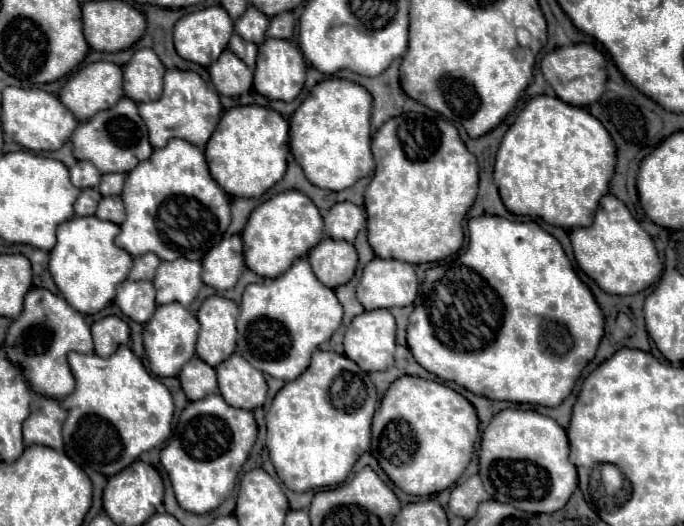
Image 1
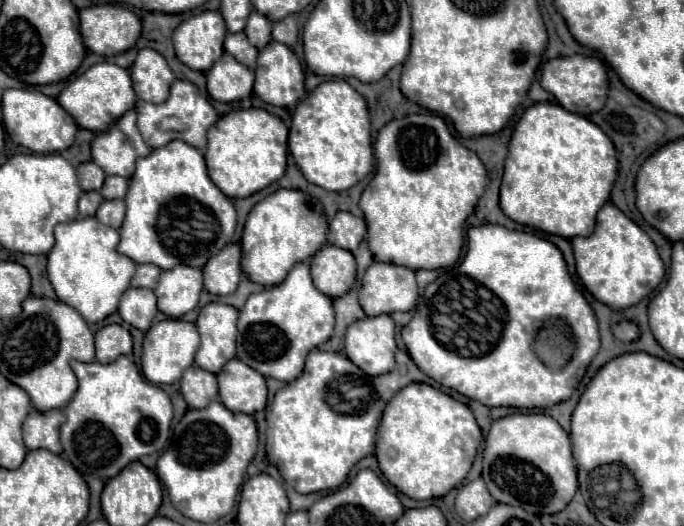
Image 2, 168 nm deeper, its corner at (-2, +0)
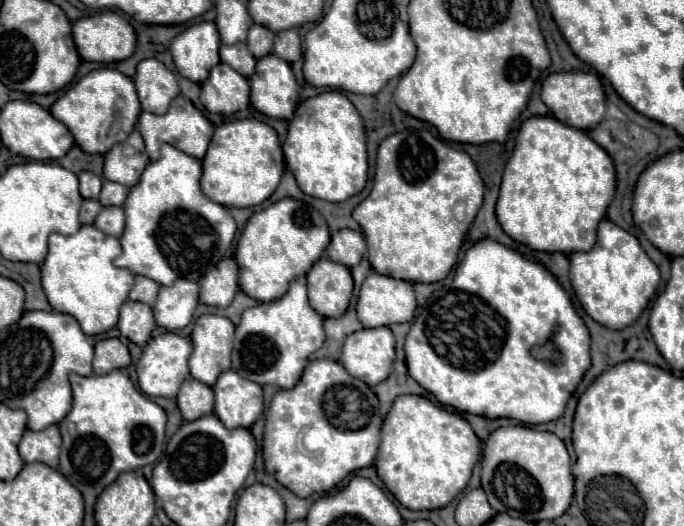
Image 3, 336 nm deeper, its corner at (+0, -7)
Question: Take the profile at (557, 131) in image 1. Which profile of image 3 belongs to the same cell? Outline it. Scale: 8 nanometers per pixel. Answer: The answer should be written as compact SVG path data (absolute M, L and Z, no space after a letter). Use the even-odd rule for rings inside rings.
M531 117L527 121L521 123L519 127L519 133L515 137L515 149L505 165L505 171L503 171L503 181L501 181L501 191L499 191L499 199L497 199L497 207L495 207L495 213L497 213L497 221L499 225L503 227L503 231L517 243L533 249L533 251L547 251L547 253L563 253L563 255L571 255L575 251L589 251L593 245L595 245L595 237L597 237L597 225L599 221L605 217L607 213L607 207L611 203L615 195L615 167L613 167L613 161L611 157L607 155L607 151L603 147L599 147L585 131L581 129L573 129L569 125L563 125L561 121L557 121L555 117Z

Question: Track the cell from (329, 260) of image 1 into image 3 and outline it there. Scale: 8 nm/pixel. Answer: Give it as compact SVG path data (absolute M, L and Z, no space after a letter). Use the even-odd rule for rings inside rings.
M319 259L307 273L309 303L321 317L341 317L353 295L353 277L347 267Z

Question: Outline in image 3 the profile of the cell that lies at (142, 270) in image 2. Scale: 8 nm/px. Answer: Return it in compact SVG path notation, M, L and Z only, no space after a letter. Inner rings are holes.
M137 275L135 277L135 285L133 285L131 293L129 293L129 299L131 301L141 301L141 303L147 303L147 305L153 305L153 301L157 299L157 293L159 293L159 285L153 279L147 279L147 277Z

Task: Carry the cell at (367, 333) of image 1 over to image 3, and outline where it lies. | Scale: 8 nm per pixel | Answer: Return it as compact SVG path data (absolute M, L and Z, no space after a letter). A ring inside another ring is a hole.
M389 327L361 329L345 339L339 363L351 377L365 381L369 387L381 383L391 373L395 361L395 337Z

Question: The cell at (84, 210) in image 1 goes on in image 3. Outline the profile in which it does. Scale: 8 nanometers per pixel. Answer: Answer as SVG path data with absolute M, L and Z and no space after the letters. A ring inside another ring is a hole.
M85 199L83 205L81 205L81 213L79 213L79 219L83 225L91 225L97 217L97 213L101 211L101 203L95 201L95 199Z

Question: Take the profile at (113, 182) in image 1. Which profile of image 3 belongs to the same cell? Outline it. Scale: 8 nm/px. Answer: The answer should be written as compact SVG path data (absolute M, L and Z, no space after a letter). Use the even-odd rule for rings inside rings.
M103 181L103 189L101 189L101 195L99 195L99 203L109 207L109 205L123 205L125 197L127 197L127 187L121 185L121 183L115 183L115 181Z

